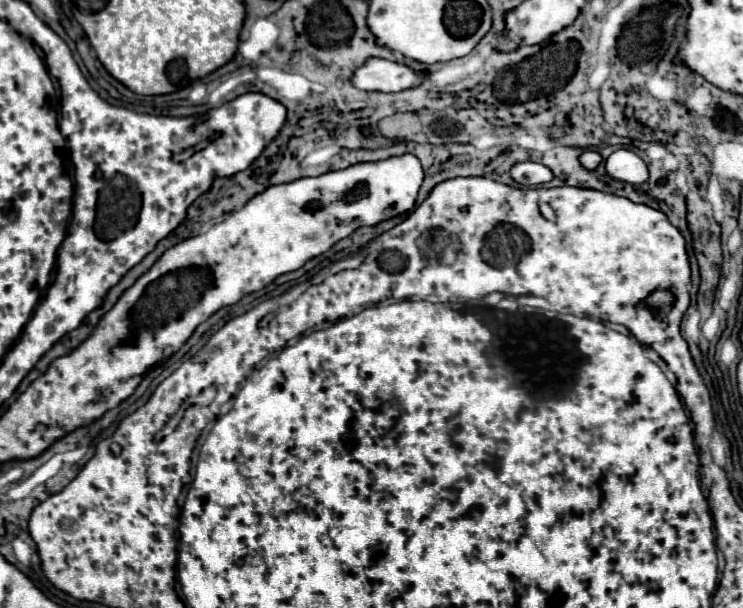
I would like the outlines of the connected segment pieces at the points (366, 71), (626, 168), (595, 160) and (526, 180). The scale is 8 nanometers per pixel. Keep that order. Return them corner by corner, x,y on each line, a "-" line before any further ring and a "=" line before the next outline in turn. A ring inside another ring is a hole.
367,58
365,64
359,66
351,76
351,84
367,92
401,92
421,84
421,80
423,76
419,76
415,70
383,58
=
619,148
605,158
605,170
611,178
629,184
641,184
647,180
647,164
627,148
=
585,150
585,152
579,156
579,162
581,162
585,168
595,170
595,168
601,164
601,156
599,156
597,152
593,152
593,150
=
517,162
511,168
511,178
521,186
539,186
553,180
553,172
539,162

